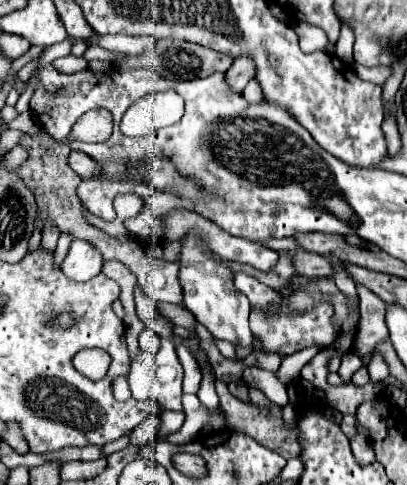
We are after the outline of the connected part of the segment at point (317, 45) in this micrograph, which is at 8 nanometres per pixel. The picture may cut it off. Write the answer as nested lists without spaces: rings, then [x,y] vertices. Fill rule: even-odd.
[[[299,22],[295,24],[293,28],[299,36],[299,44],[301,44],[301,50],[303,52],[313,52],[313,50],[327,50],[329,46],[329,40],[327,40],[327,34],[317,28],[317,26],[311,26],[311,24],[305,24],[305,22]]]

